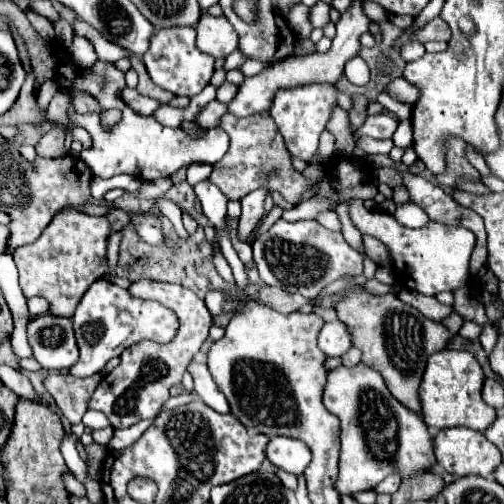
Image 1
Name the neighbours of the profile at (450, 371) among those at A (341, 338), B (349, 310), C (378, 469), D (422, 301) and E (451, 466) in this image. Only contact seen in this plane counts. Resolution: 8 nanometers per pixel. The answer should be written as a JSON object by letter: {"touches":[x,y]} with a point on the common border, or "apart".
{"A":"apart","B":{"touches":[422,376]},"C":{"touches":[423,420]},"D":"apart","E":{"touches":[463,426]}}

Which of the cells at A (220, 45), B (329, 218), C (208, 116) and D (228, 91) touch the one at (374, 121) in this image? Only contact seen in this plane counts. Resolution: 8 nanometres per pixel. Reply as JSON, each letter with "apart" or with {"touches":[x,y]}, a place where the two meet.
{"A":"apart","B":"apart","C":"apart","D":"apart"}

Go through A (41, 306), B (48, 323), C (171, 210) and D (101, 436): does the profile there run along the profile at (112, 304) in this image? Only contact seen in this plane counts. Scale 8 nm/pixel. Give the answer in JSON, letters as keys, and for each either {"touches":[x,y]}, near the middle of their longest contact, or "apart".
{"A":"apart","B":{"touches":[76,344]},"C":"apart","D":"apart"}

